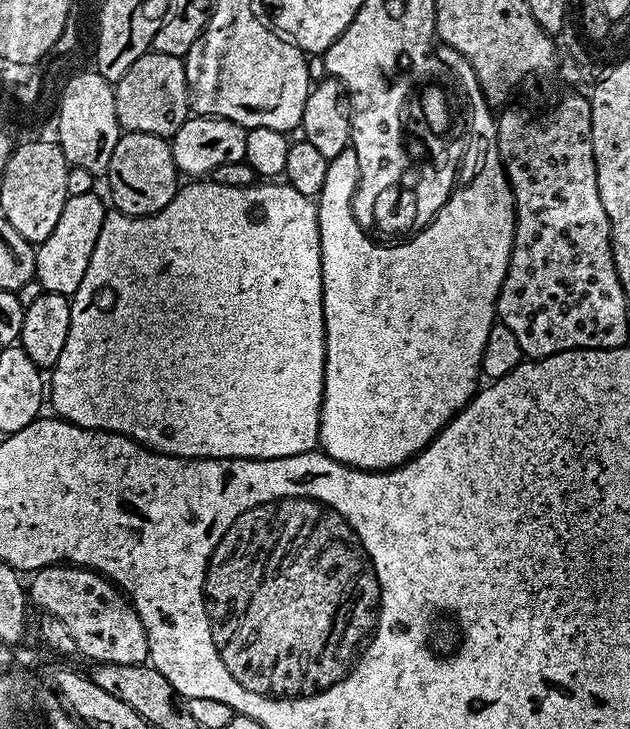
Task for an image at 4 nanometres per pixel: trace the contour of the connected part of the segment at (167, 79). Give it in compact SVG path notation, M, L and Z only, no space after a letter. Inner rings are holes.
M151 50L145 52L122 79L115 81L116 113L124 132L145 132L171 138L190 116L184 61L179 56Z

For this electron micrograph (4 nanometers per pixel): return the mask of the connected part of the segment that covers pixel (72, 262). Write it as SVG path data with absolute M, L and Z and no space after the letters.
M91 191L69 196L48 236L35 245L36 274L34 280L35 283L41 284L39 287L43 291L71 298L78 290L82 282L82 274L86 274L90 254L94 254L94 246L98 242L98 234L102 230L106 215L104 204L96 195L95 191Z

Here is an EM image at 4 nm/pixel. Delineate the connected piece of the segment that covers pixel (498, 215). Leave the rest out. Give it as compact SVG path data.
M349 146L342 150L342 154L337 154L333 160L328 161L326 166L326 182L322 182L322 190L320 195L315 197L316 213L318 214L318 230L320 231L320 261L322 262L322 278L324 279L324 401L320 407L320 442L319 447L330 458L334 458L343 464L349 464L351 468L362 468L366 472L383 472L389 468L398 468L402 464L407 464L416 453L427 448L428 443L431 442L439 432L447 426L448 421L472 399L474 393L477 391L478 383L476 384L476 376L481 375L480 359L482 358L482 350L486 346L486 338L488 331L491 330L496 316L496 295L500 292L500 284L504 281L504 276L508 273L508 266L512 259L512 233L514 231L514 201L510 191L510 185L507 179L500 178L497 184L492 184L491 177L487 175L469 183L464 193L458 194L453 192L449 200L442 205L441 210L431 223L427 223L424 228L419 229L413 235L413 240L405 239L403 242L395 244L394 246L382 246L376 243L373 237L369 236L367 231L360 228L358 222L355 221L354 214L351 210L351 200L354 198L354 190L356 182L360 176L359 174L360 160L355 157L355 150Z

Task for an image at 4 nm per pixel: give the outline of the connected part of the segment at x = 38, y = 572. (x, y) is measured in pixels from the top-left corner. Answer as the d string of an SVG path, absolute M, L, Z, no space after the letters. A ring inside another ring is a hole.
M49 566L35 569L30 586L31 603L37 604L47 615L57 616L66 626L73 645L81 648L90 660L103 664L134 664L143 665L149 659L148 634L144 631L144 624L140 616L132 607L129 597L117 585L113 584L107 576L89 570L83 566Z

